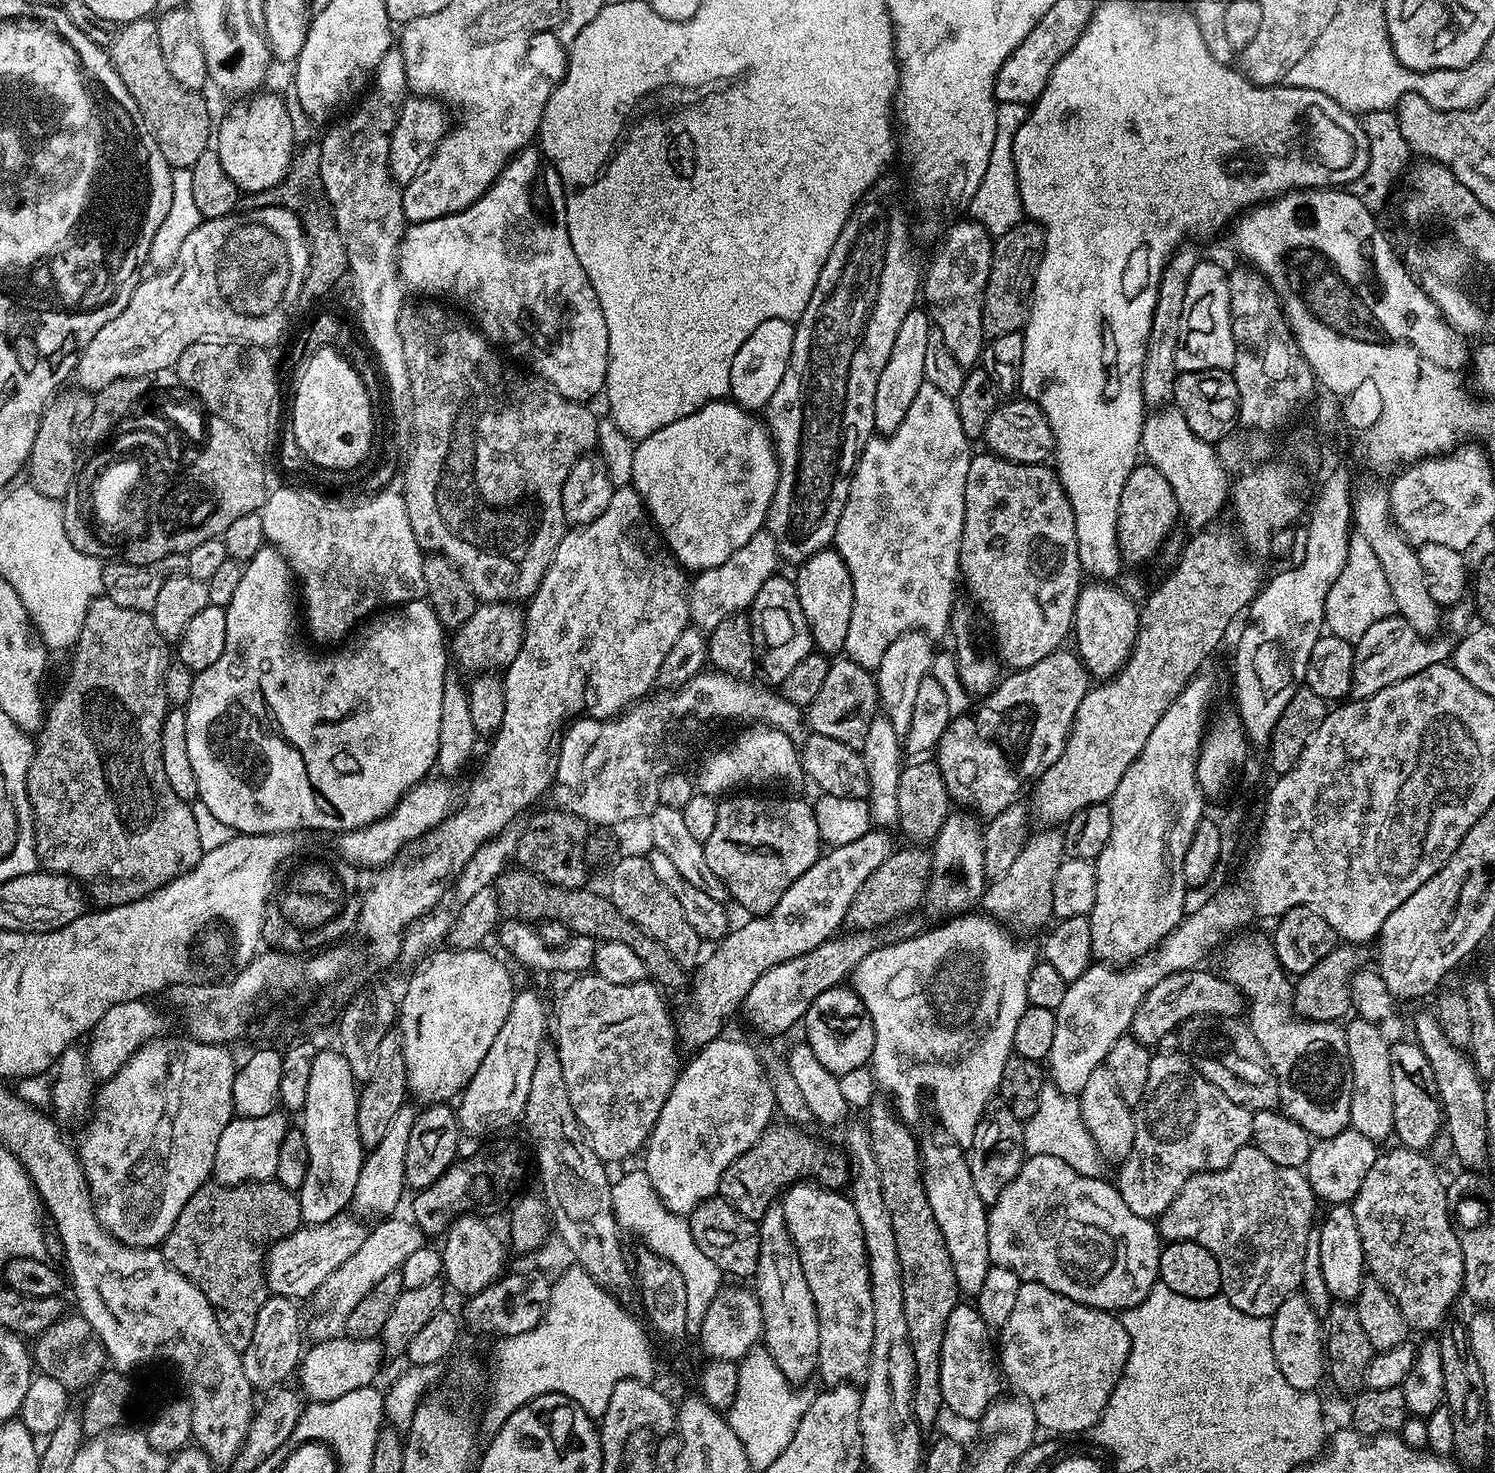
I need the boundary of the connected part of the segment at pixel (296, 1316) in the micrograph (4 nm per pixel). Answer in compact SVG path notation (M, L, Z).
M269 1295L266 1302L262 1302L262 1310L258 1310L258 1319L254 1322L254 1338L250 1346L242 1350L240 1361L242 1370L246 1370L246 1378L253 1389L275 1389L283 1385L288 1375L299 1369L302 1359L300 1348L300 1332L302 1336L302 1320L300 1324L301 1305L297 1301L285 1296Z

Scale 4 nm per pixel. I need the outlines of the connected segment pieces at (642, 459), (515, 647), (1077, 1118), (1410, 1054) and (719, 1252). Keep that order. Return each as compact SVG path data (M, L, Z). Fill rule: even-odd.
M725 398L711 400L706 406L694 410L694 414L686 414L682 418L670 422L670 426L662 426L658 430L654 430L654 434L639 441L634 447L634 474L631 487L635 488L636 493L642 498L642 502L648 507L652 523L660 531L665 544L672 551L672 555L676 557L680 567L695 574L710 570L714 566L722 566L722 562L726 562L726 558L730 558L730 554L734 554L734 550L742 550L742 546L746 546L746 542L750 542L750 538L754 538L754 534L761 532L768 519L774 490L778 486L779 473L780 460L776 456L776 448L772 445L772 433L769 432L767 423L755 411L742 408L731 399Z
M516 602L507 604L477 603L474 614L470 614L470 619L462 622L462 626L455 629L453 636L456 637L453 640L451 637L450 656L455 667L465 673L468 671L468 674L507 668L510 662L514 662L514 658L518 658L518 650L522 650L525 615L525 609Z
M1051 1082L1045 1083L1038 1098L1038 1110L1034 1110L1034 1114L1024 1124L1024 1150L1028 1156L1050 1154L1054 1158L1062 1158L1062 1162L1066 1162L1083 1176L1099 1177L1106 1167L1106 1161L1097 1150L1090 1130L1086 1130L1079 1099L1067 1096Z
M1405 1038L1390 1044L1390 1083L1394 1086L1394 1136L1403 1147L1424 1152L1442 1132L1442 1109L1437 1099L1434 1071L1416 1042Z
M713 1196L703 1201L693 1209L687 1221L698 1250L718 1266L721 1273L748 1277L755 1275L760 1237L757 1221L743 1219L721 1196Z

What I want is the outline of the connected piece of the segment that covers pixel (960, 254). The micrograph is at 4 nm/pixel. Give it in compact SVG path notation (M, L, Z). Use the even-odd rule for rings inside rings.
M957 219L944 232L932 261L922 272L922 304L935 331L942 334L944 345L965 370L980 363L986 337L982 326L982 306L986 282L990 278L993 237L977 220Z

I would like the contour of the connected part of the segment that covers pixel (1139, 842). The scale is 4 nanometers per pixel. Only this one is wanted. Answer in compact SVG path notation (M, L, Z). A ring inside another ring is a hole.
M1201 670L1185 686L1182 694L1170 702L1170 710L1166 710L1158 726L1154 726L1146 746L1142 746L1142 754L1134 758L1130 770L1122 774L1118 790L1114 790L1110 801L1110 842L1106 842L1106 850L1102 850L1100 857L1094 861L1096 897L1092 912L1088 915L1090 946L1097 961L1123 966L1133 960L1141 960L1147 952L1159 948L1162 941L1184 921L1184 899L1190 892L1190 886L1184 877L1186 850L1190 850L1190 838L1194 838L1194 830L1205 815L1206 798L1200 793L1196 763L1211 704L1212 676L1208 670Z

